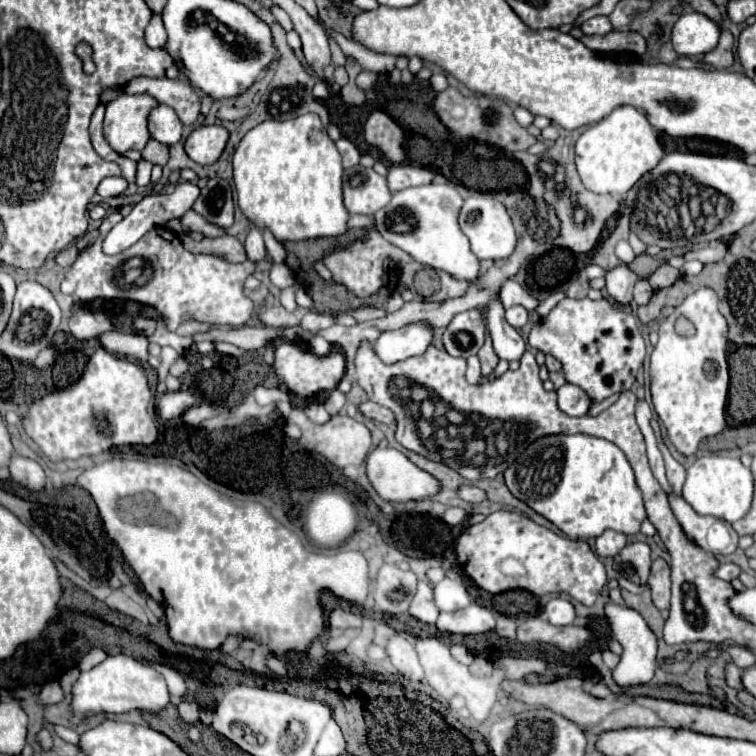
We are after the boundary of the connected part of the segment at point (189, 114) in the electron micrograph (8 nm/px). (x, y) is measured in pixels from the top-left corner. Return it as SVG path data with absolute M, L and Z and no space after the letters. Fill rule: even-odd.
M135 77L127 83L125 93L147 93L155 97L159 103L165 103L175 109L177 117L183 125L193 125L199 117L199 99L193 93L193 89L179 81L179 79L167 79L167 77Z

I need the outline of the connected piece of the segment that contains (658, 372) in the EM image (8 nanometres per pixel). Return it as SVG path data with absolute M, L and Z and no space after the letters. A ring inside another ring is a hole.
M709 287L691 293L659 327L659 341L650 357L651 397L655 413L665 425L671 445L685 457L695 455L705 437L719 435L727 427L729 339L725 339L725 331L729 331L729 325L717 307L717 293ZM679 315L685 315L695 325L697 333L693 337L681 337L675 333L673 323Z

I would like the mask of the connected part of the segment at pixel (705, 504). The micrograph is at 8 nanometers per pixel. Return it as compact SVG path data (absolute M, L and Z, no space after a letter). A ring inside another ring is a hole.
M723 455L699 457L687 469L687 479L685 479L685 485L683 485L683 499L699 515L713 515L713 517L719 517L727 523L735 523L751 507L753 475L747 467L741 465L741 461L737 457L723 457Z

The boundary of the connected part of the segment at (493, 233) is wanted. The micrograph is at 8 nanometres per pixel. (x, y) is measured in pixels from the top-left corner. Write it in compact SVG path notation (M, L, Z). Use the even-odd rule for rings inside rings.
M483 197L465 199L461 215L459 215L459 225L461 225L461 231L471 241L471 251L479 259L505 259L515 249L517 237L515 237L515 229L513 229L511 217L507 215L505 205L495 201L495 199L483 199Z

